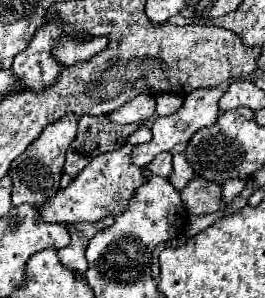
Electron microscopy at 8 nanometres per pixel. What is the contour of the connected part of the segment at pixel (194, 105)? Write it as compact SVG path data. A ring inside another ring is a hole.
M199 88L199 92L191 92L191 96L185 96L185 102L183 106L171 114L171 116L159 116L155 118L153 126L151 126L151 132L153 132L153 140L147 142L147 144L139 144L133 148L133 154L131 154L131 160L135 166L147 166L159 152L177 152L177 150L183 150L187 146L187 142L191 140L191 136L199 130L199 128L205 128L205 126L211 126L217 122L217 114L219 114L219 98L223 96L223 90L221 88Z

